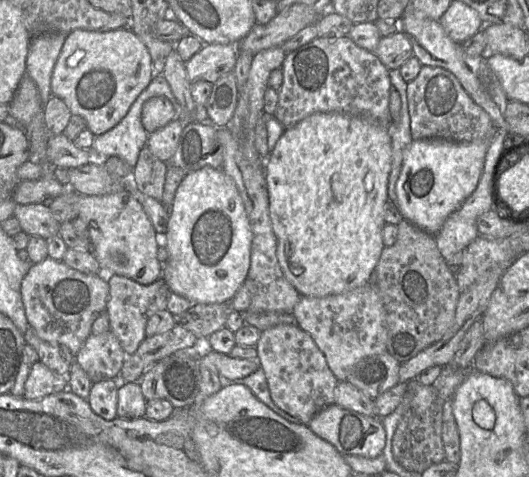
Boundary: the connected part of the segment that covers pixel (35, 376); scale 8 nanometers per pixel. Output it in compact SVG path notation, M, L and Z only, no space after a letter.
M42 362L33 364L24 385L23 397L37 400L53 393L63 392L68 388L68 375L60 375Z

